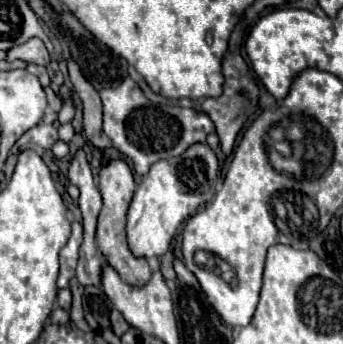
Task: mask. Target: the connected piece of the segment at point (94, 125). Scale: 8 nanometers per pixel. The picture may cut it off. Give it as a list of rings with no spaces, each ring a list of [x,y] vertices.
[[[70,62],[68,74],[70,74],[70,80],[74,84],[76,94],[82,100],[82,108],[84,108],[84,134],[86,134],[86,138],[90,140],[90,144],[94,144],[100,150],[110,148],[110,140],[108,140],[108,136],[102,130],[102,102],[100,102],[98,92],[82,76],[80,68],[76,66],[76,62]]]

